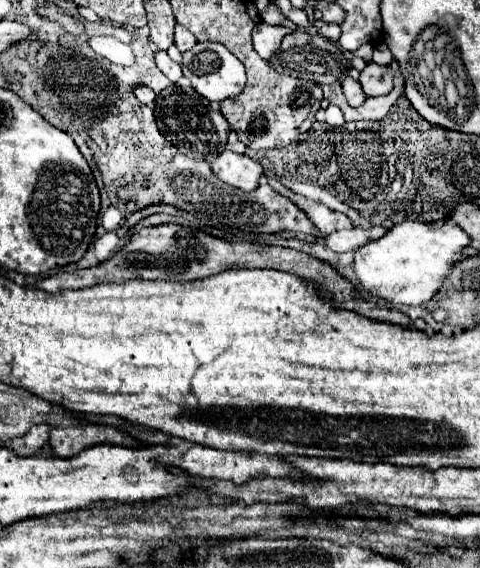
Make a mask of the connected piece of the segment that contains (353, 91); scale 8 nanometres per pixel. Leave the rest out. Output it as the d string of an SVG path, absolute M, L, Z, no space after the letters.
M350 75L344 77L344 81L342 81L342 89L344 89L346 101L348 101L350 107L358 107L358 105L366 99L366 95L364 95L362 89L360 89L360 83L354 81Z

